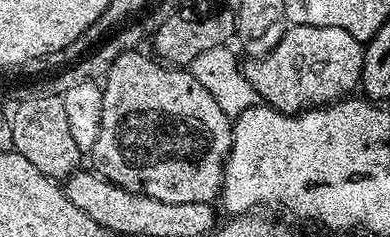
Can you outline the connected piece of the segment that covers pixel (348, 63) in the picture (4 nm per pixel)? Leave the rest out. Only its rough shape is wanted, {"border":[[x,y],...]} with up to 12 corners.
{"border":[[339,26],[286,27],[244,61],[268,107],[348,97],[365,44]]}

